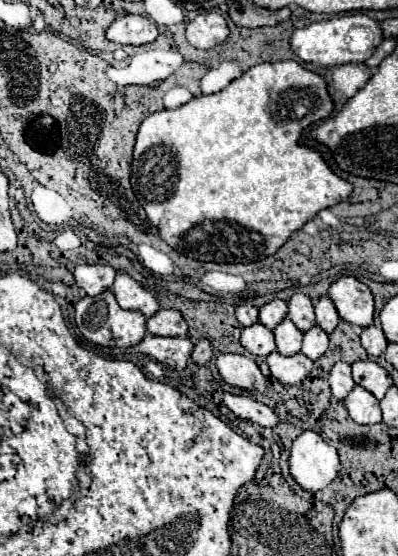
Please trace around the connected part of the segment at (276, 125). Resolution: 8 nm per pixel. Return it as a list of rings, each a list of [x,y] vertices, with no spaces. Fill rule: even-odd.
[[[296,61],[254,65],[246,73],[242,73],[238,79],[230,81],[230,85],[224,87],[222,91],[212,93],[212,95],[192,97],[186,105],[182,105],[178,109],[158,111],[158,113],[148,115],[142,121],[138,135],[136,135],[136,143],[134,143],[134,161],[132,161],[132,173],[130,173],[132,191],[134,191],[136,199],[140,201],[140,205],[144,207],[148,221],[158,229],[160,239],[164,239],[178,253],[182,253],[190,259],[196,259],[196,261],[216,261],[216,263],[252,263],[258,259],[266,259],[266,257],[274,255],[290,239],[290,235],[294,231],[302,229],[302,225],[306,221],[316,217],[318,211],[328,209],[328,207],[348,199],[348,195],[352,193],[352,185],[348,181],[336,177],[330,171],[330,167],[324,163],[320,153],[312,151],[310,147],[300,145],[300,137],[302,137],[304,129],[320,119],[328,117],[332,113],[332,109],[334,109],[334,105],[328,95],[326,81],[320,75],[300,67]]]

